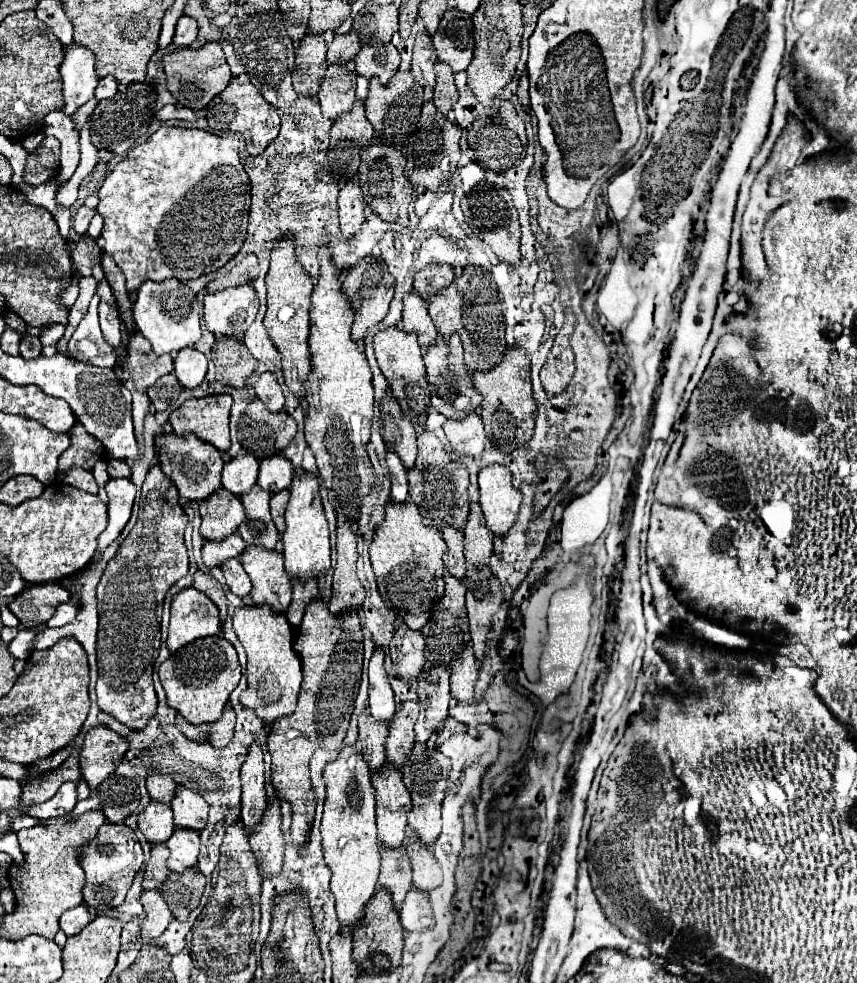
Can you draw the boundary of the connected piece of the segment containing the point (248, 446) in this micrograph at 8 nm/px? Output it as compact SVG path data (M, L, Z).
M260 399L248 403L238 421L238 441L258 461L280 453L296 435L296 421L286 413L270 413Z

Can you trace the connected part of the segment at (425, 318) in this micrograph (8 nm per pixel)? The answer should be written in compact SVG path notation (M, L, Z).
M410 291L404 295L402 329L410 331L410 333L414 331L418 335L420 345L430 345L438 337L438 331L428 315L428 309L426 309L426 301L416 291Z

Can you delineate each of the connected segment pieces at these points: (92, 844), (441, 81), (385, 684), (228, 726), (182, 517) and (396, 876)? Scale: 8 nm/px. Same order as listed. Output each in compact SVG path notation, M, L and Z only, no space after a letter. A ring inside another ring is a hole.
M104 823L98 829L98 835L92 841L88 841L80 851L80 865L86 873L84 903L88 907L94 907L98 913L122 905L142 861L144 861L144 855L136 839L136 833L124 823L118 823L118 825Z
M436 61L434 63L436 71L436 87L434 87L434 105L448 115L448 111L456 105L458 101L458 89L454 85L454 73L446 63Z
M376 649L368 663L368 677L370 677L368 709L374 719L390 723L396 703L394 703L394 693L392 693L392 687L388 681L388 673L384 671L384 655L386 653L382 649Z
M226 703L222 717L210 725L210 743L214 747L228 745L230 739L232 739L232 735L234 735L234 723L236 723L234 709L232 709L230 703Z
M154 465L146 475L142 485L140 497L140 513L134 529L122 541L114 559L108 561L108 567L98 583L98 617L100 617L100 631L98 631L98 669L102 671L96 683L98 705L104 713L116 717L120 723L128 725L130 729L144 729L148 719L156 713L156 691L152 685L152 665L158 657L160 649L160 615L162 615L162 601L166 591L188 573L188 553L184 545L184 529L188 523L188 515L178 503L178 491L172 481L160 471L160 465Z
M382 847L382 869L378 877L378 887L384 887L392 893L394 907L400 907L408 889L412 887L412 867L408 863L408 855L404 847Z

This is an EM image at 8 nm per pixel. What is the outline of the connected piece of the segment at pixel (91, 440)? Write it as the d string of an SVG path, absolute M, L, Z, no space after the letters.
M76 423L72 429L70 429L70 447L60 455L60 461L58 461L58 471L64 471L72 465L80 465L84 467L86 471L92 471L92 465L98 461L98 459L106 459L104 455L104 447L98 443L96 437L88 435L88 431Z

